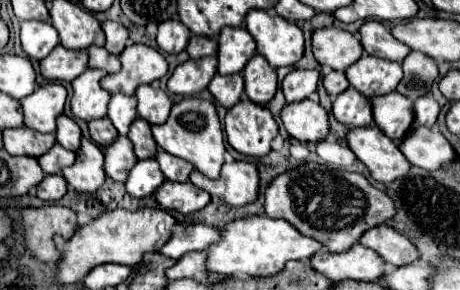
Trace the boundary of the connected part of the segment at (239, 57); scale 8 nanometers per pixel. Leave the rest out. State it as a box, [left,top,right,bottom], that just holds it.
[218,27,254,73]

